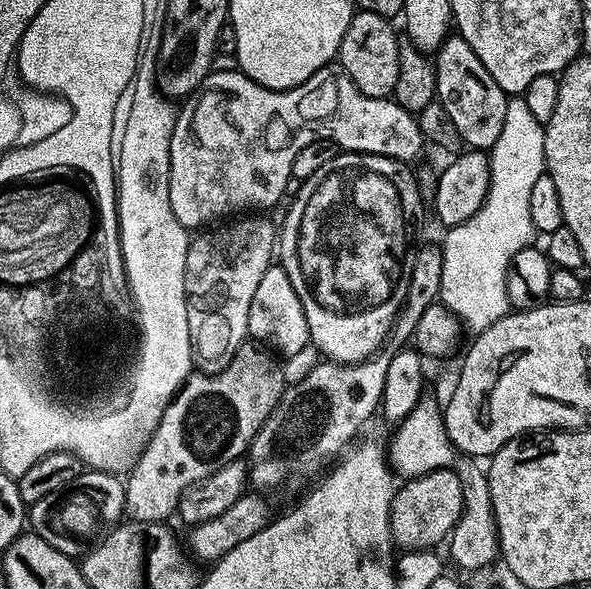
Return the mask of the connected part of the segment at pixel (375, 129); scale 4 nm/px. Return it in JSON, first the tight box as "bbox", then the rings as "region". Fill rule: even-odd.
{"bbox":[170,65,424,229],"region":[[[331,65],[328,67],[321,67],[315,75],[308,77],[308,81],[304,81],[300,84],[299,87],[293,87],[287,91],[273,91],[268,89],[264,85],[260,85],[256,81],[252,81],[248,78],[247,75],[242,74],[239,70],[232,71],[215,71],[211,70],[210,74],[206,76],[206,80],[200,84],[197,91],[193,92],[192,97],[185,100],[186,103],[183,107],[180,107],[180,110],[177,112],[176,118],[174,120],[174,132],[172,133],[172,141],[170,142],[170,204],[172,205],[172,213],[176,213],[176,221],[180,221],[180,225],[187,229],[193,229],[193,227],[201,228],[203,225],[201,223],[206,223],[209,219],[214,219],[217,215],[230,215],[233,216],[235,213],[246,213],[249,207],[274,207],[278,203],[278,195],[282,195],[286,191],[286,186],[289,183],[292,183],[292,161],[296,161],[296,153],[300,153],[300,149],[304,149],[304,145],[312,145],[312,141],[320,141],[321,139],[330,139],[332,142],[337,145],[343,152],[348,151],[360,151],[364,155],[386,155],[389,159],[396,159],[399,161],[411,161],[410,159],[414,158],[418,152],[421,151],[422,145],[424,146],[424,138],[422,131],[419,127],[419,120],[415,118],[413,114],[409,111],[405,111],[400,104],[395,103],[393,98],[387,97],[384,99],[373,99],[368,97],[364,93],[360,93],[360,89],[356,89],[356,85],[346,76],[346,72],[342,70],[341,66]]]}

